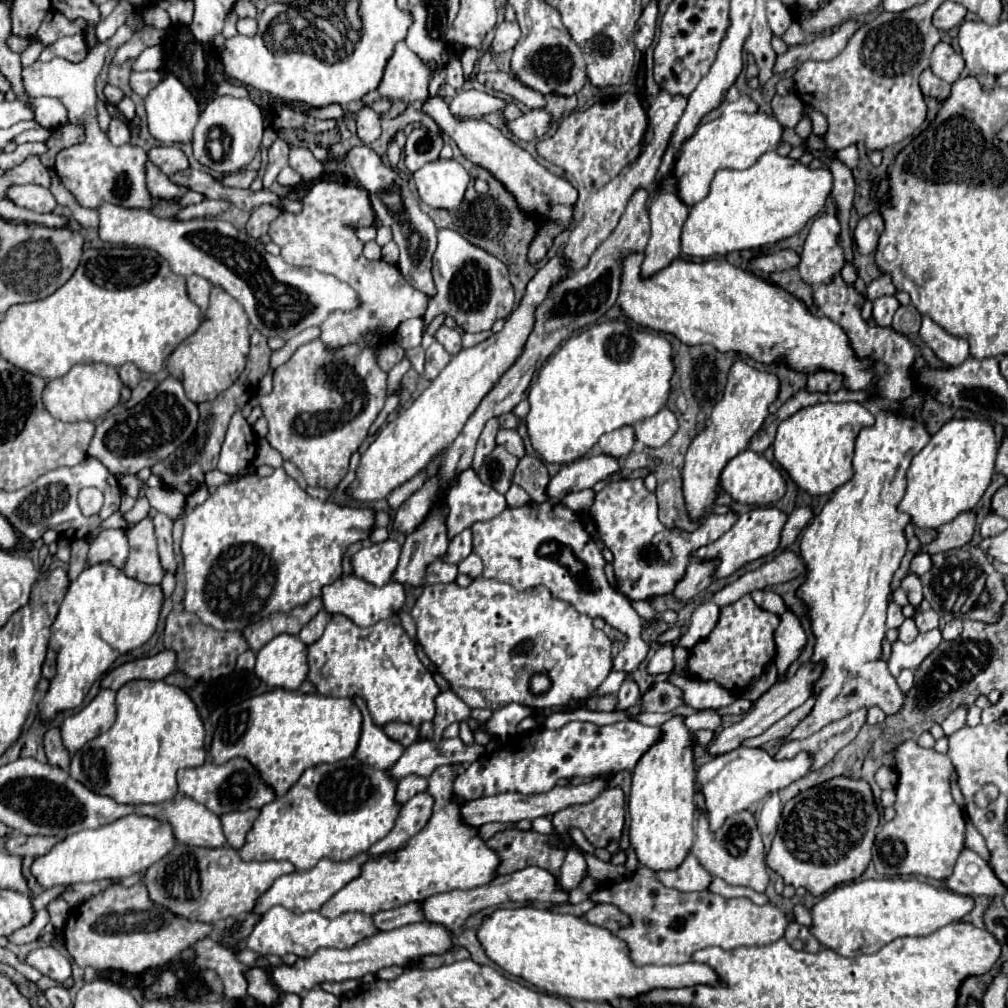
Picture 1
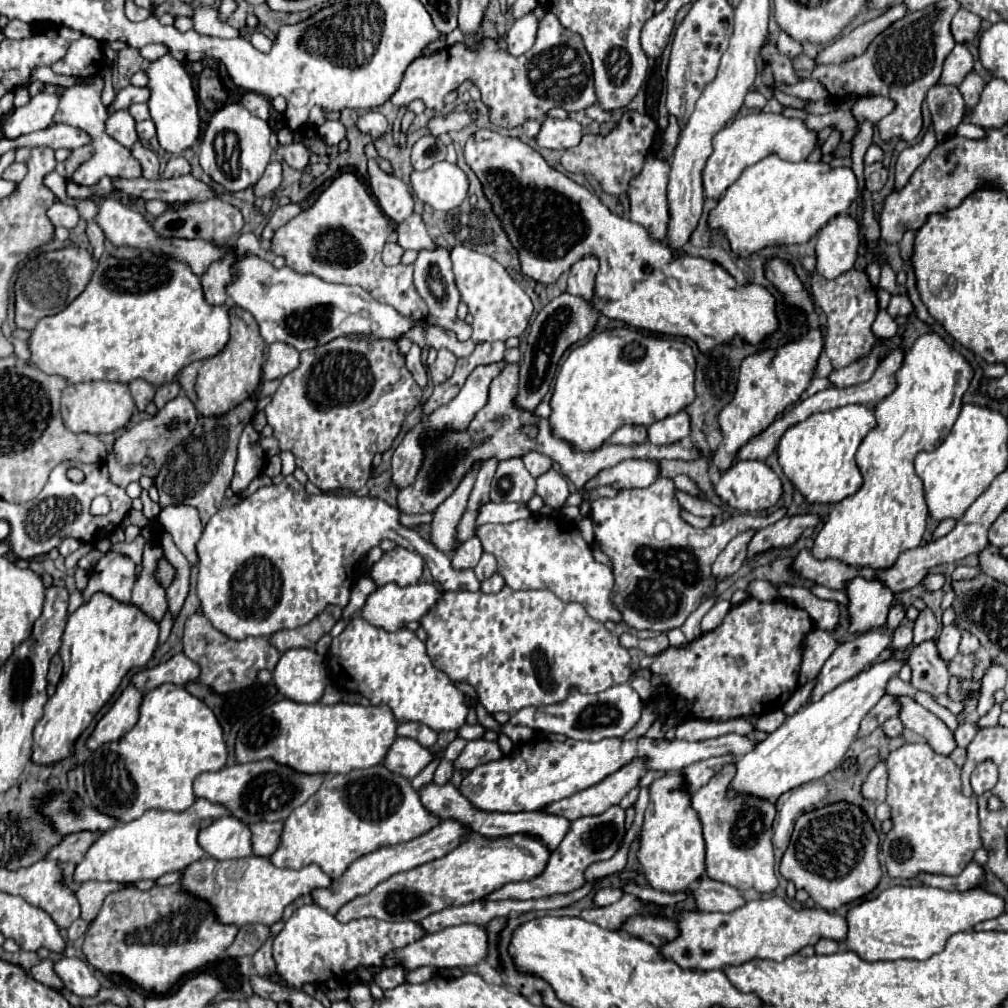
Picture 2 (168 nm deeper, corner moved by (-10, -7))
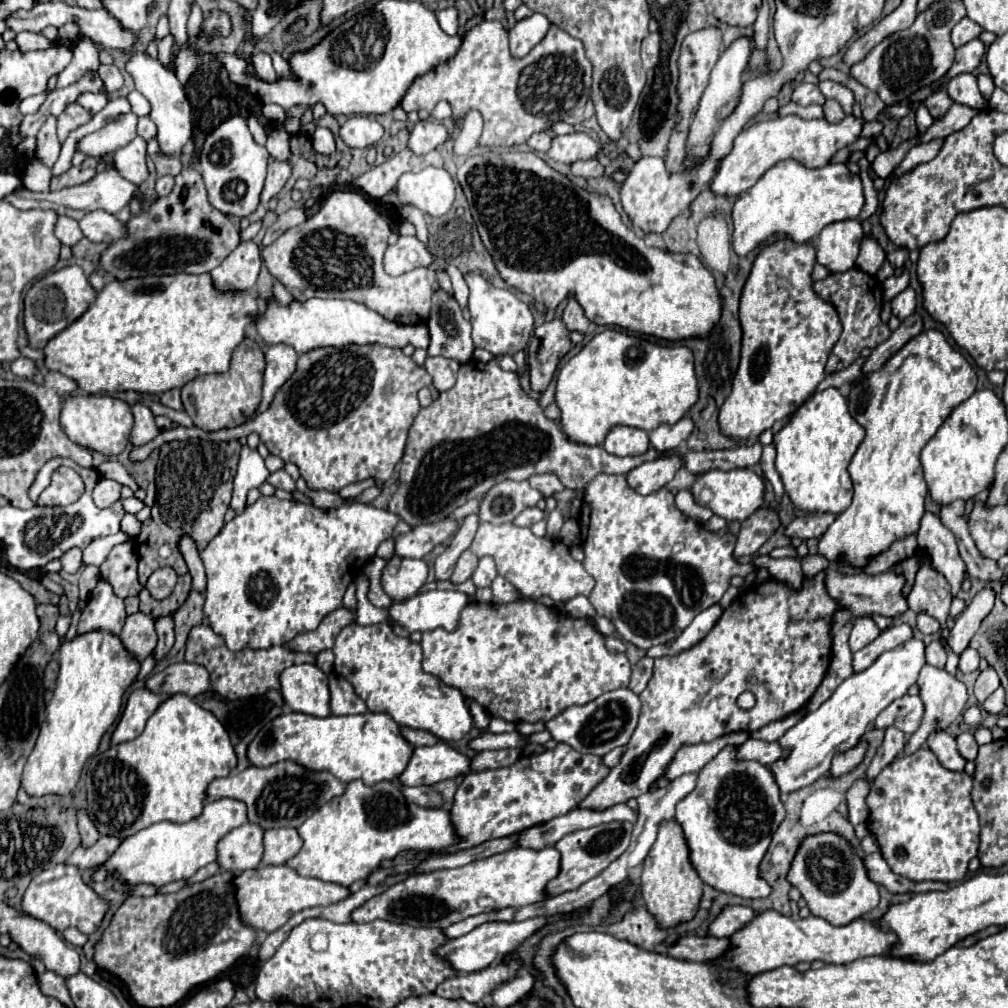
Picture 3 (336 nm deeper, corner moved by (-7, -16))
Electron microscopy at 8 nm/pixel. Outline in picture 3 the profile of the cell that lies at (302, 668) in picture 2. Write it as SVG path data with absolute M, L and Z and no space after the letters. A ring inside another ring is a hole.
M316 664L290 666L280 676L280 692L284 704L300 714L318 718L330 716L328 676Z

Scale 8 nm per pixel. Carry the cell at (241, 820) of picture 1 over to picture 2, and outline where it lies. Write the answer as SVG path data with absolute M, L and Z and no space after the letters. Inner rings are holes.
M259 821L259 823L249 825L249 829L251 829L253 855L269 857L279 843L279 831L283 829L283 821L275 821L275 823Z

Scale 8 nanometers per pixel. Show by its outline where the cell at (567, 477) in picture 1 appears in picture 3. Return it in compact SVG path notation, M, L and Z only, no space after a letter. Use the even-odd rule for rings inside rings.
M666 454L658 456L656 460L640 464L638 468L630 470L626 478L636 492L648 494L666 486L680 468L682 468L682 458L678 454Z

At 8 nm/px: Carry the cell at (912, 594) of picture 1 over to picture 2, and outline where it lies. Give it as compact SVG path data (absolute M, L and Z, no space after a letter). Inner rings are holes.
M925 607L919 611L919 617L913 625L913 643L919 645L921 641L927 641L927 639L937 639L939 635L939 623L931 611L931 607Z

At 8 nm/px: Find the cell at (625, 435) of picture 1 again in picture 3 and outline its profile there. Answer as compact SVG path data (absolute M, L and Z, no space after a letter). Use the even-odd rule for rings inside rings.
M614 426L602 442L602 448L612 456L640 456L650 448L648 432L632 426Z

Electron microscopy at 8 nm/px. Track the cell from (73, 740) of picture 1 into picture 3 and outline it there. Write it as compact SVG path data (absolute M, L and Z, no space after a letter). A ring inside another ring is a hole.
M148 688L134 690L128 698L126 710L116 726L116 732L112 734L112 744L128 742L128 740L134 740L136 736L140 736L146 726L146 720L156 712L156 708L162 702L164 702L164 698L150 692Z

